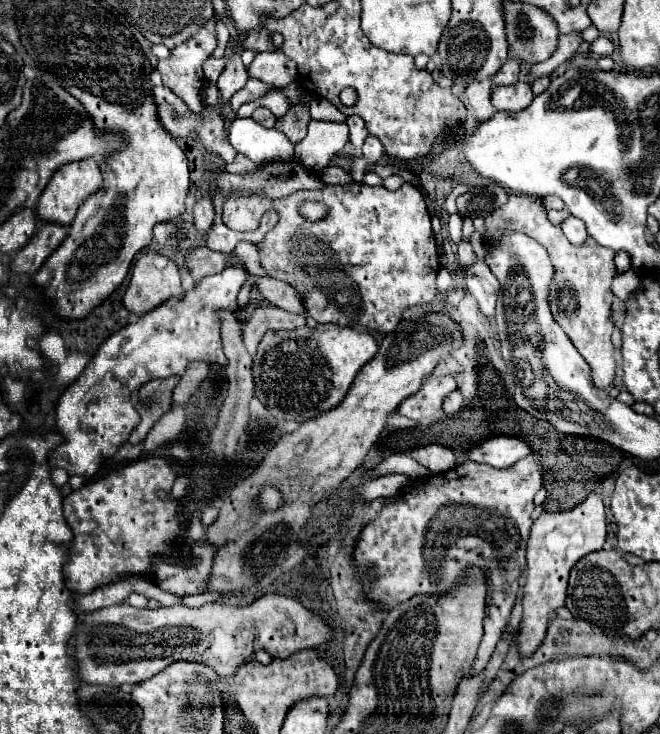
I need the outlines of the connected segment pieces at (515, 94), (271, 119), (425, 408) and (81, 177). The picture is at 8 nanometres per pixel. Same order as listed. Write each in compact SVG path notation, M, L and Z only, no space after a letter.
M516 82L512 86L498 86L492 90L492 106L506 112L520 112L532 102L534 94L530 84Z
M265 107L256 108L251 117L266 128L272 128L276 123L276 117Z
M428 376L422 388L402 400L396 412L420 422L422 426L432 426L446 416L442 410L442 402L454 390L458 390L458 382L454 376Z
M94 158L64 164L62 168L58 168L58 172L54 172L54 176L50 178L48 186L44 188L38 200L38 208L36 208L38 218L58 222L58 224L70 224L78 212L78 206L100 186L102 186L102 174Z

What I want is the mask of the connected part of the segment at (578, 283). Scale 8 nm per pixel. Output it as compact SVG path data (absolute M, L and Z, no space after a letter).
M510 196L508 202L498 208L498 212L492 212L486 220L488 240L498 240L498 236L506 230L518 230L526 232L530 238L538 240L548 252L550 260L556 268L556 278L550 288L550 308L558 324L564 328L576 350L582 354L582 358L592 368L594 384L602 390L608 390L614 386L616 380L616 362L614 362L614 344L610 342L610 336L614 332L614 320L612 320L612 280L616 276L614 268L614 256L616 252L610 248L600 246L592 238L586 240L584 246L572 246L568 238L562 234L562 230L546 218L546 208L536 202L530 196Z

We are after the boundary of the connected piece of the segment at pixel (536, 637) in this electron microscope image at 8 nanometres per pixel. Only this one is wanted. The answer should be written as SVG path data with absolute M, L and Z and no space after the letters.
M592 492L582 504L564 512L542 512L532 526L528 540L528 582L522 598L524 614L518 626L520 654L532 654L544 640L548 614L560 608L566 600L568 572L586 554L600 550L606 540L606 508L598 492Z

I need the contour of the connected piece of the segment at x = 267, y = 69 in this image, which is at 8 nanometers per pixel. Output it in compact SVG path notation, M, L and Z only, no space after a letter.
M260 52L248 66L248 76L272 86L286 86L296 78L296 64L280 52Z

